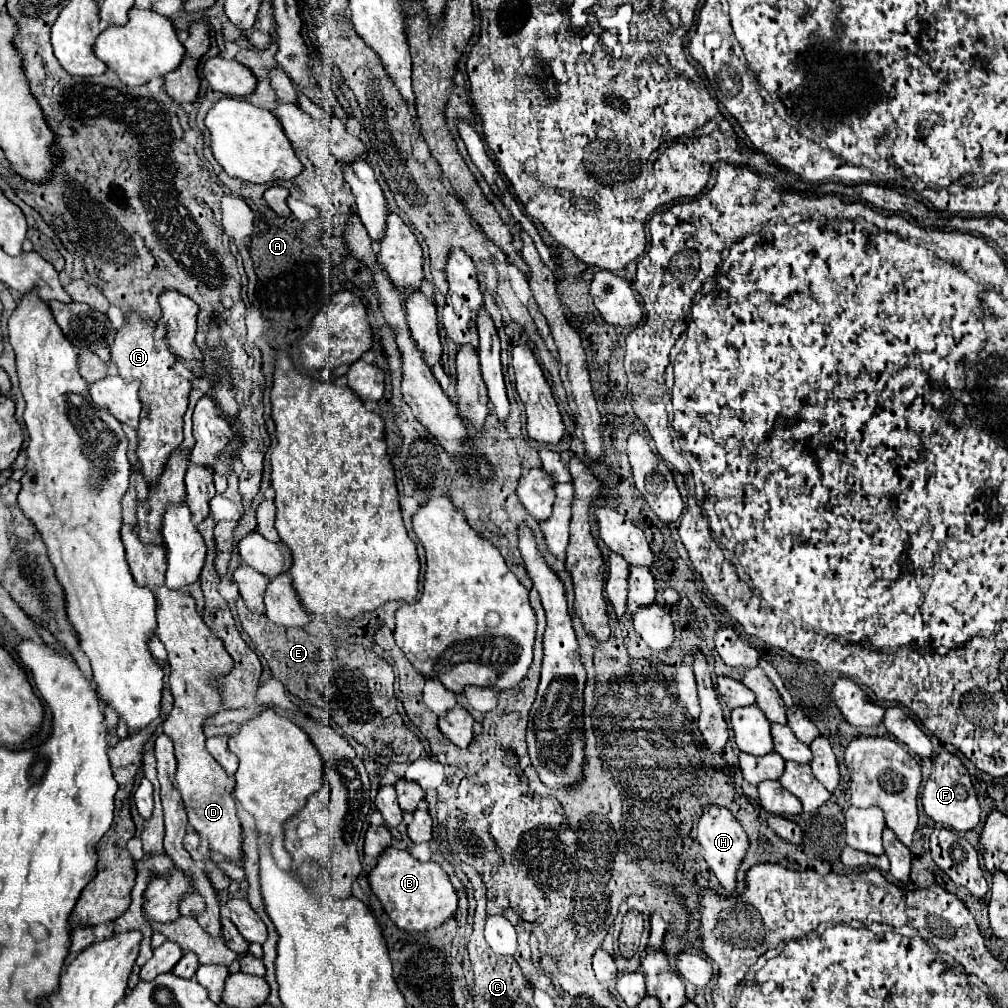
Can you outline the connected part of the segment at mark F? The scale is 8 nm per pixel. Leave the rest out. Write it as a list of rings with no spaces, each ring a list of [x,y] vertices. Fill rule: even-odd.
[[[941,750],[939,758],[937,758],[937,762],[933,766],[931,778],[923,786],[921,802],[923,802],[925,814],[931,820],[935,820],[937,824],[941,824],[945,828],[951,828],[955,832],[969,832],[981,822],[981,808],[979,808],[977,792],[975,792],[975,788],[971,784],[969,772],[963,766],[963,762],[957,756],[949,754],[947,750]]]

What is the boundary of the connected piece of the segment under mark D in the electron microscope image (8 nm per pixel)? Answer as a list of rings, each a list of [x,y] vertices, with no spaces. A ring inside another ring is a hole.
[[[129,526],[121,528],[121,538],[125,544],[127,564],[135,582],[141,586],[149,586],[157,600],[157,638],[167,650],[167,660],[171,666],[169,686],[175,698],[173,710],[163,722],[163,732],[169,734],[169,738],[175,742],[175,780],[185,802],[189,824],[199,834],[205,834],[209,838],[209,846],[215,852],[241,860],[241,822],[237,818],[237,808],[231,794],[235,788],[235,780],[227,776],[227,772],[217,764],[217,760],[213,760],[213,756],[209,756],[203,734],[205,720],[221,710],[223,700],[217,682],[221,676],[233,670],[233,660],[225,650],[223,642],[215,634],[211,634],[201,614],[197,614],[193,598],[183,590],[171,590],[165,586],[165,548],[143,544],[137,532]]]

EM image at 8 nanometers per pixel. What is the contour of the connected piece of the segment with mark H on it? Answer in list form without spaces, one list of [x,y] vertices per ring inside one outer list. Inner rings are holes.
[[[707,806],[699,818],[697,824],[697,841],[703,848],[703,858],[709,864],[711,872],[717,876],[719,884],[727,890],[727,892],[735,892],[737,888],[737,870],[739,864],[743,862],[747,848],[749,848],[749,840],[745,830],[741,828],[741,824],[737,822],[737,818],[721,806]]]

